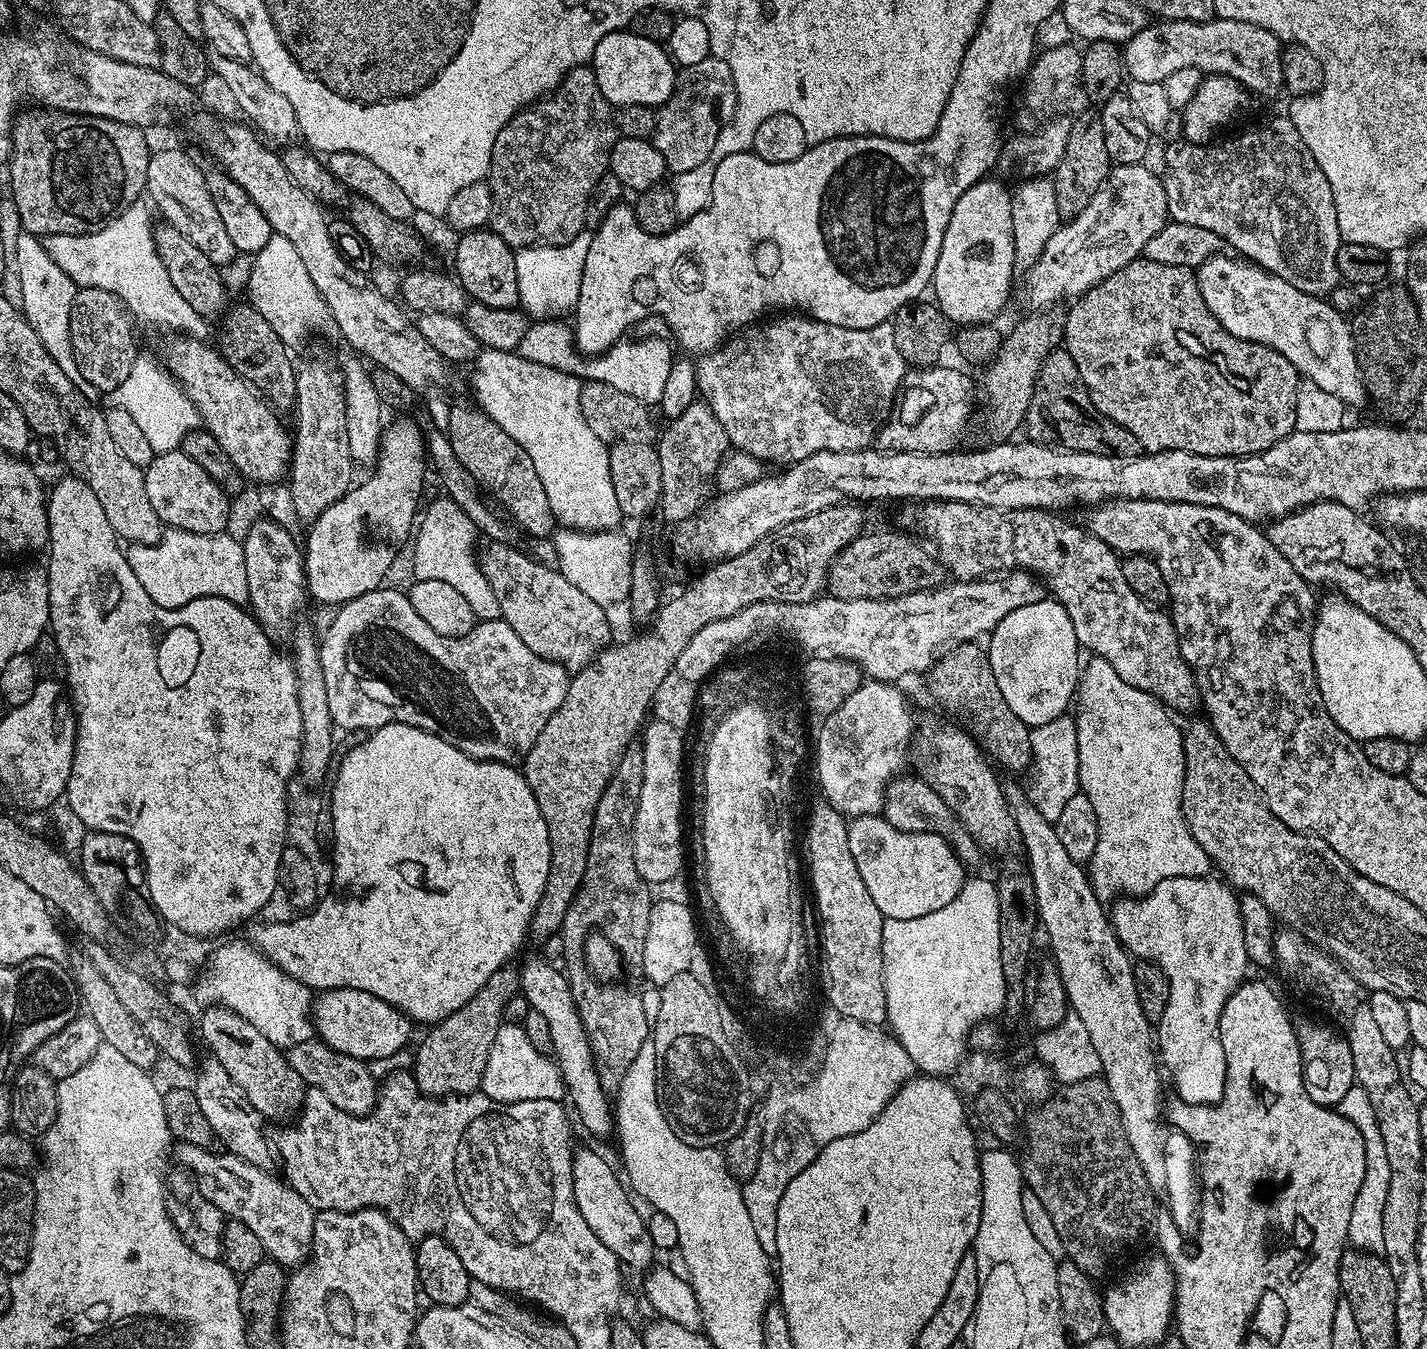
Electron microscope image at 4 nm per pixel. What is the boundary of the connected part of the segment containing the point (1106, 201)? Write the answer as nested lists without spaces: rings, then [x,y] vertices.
[[[1147,163],[1117,164],[1109,171],[1104,179],[1104,185],[1090,198],[1090,206],[1082,210],[1073,220],[1061,223],[1056,233],[1045,244],[1042,254],[1034,262],[1032,268],[1026,273],[1028,285],[1024,288],[1024,296],[1028,299],[1029,309],[1043,310],[1059,305],[1060,300],[1083,296],[1098,282],[1110,278],[1122,266],[1137,259],[1143,253],[1146,242],[1162,230],[1162,226],[1169,223],[1168,203],[1166,202],[1166,190],[1164,181],[1147,168]]]

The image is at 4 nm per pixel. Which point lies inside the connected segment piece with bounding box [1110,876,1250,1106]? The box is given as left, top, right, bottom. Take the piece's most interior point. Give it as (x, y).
(1191, 926)

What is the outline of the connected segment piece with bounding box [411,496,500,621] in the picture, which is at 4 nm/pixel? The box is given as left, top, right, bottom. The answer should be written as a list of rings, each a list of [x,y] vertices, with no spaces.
[[[440,496],[426,508],[419,517],[412,540],[415,579],[449,584],[469,603],[479,621],[499,619],[498,598],[482,574],[476,555],[474,540],[478,538],[477,528],[467,514],[460,511],[447,496]]]

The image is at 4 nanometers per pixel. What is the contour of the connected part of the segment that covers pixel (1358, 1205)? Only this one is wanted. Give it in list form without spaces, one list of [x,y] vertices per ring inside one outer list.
[[[1359,1086],[1351,1087],[1345,1087],[1341,1091],[1338,1111],[1342,1114],[1342,1118],[1358,1126],[1358,1134],[1362,1134],[1366,1142],[1366,1175],[1362,1178],[1358,1198],[1354,1198],[1354,1210],[1350,1210],[1348,1244],[1354,1248],[1380,1250],[1382,1249],[1382,1210],[1386,1210],[1386,1190],[1390,1190],[1390,1165],[1386,1163],[1386,1146],[1382,1146],[1382,1134],[1378,1130],[1378,1118],[1374,1118],[1374,1106],[1370,1106],[1370,1098],[1366,1098],[1366,1090],[1362,1090]]]

